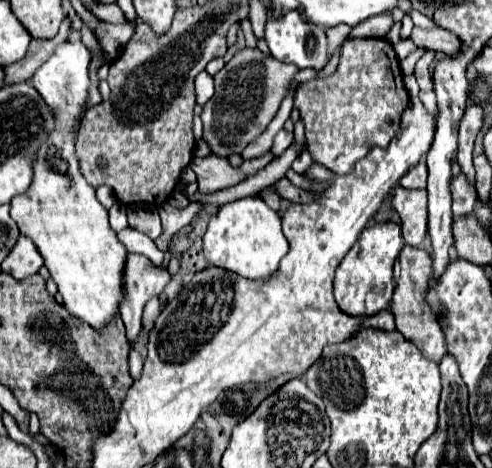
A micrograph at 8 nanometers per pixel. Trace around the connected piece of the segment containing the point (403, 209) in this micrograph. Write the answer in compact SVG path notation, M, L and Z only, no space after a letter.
M398 187L390 207L400 215L402 221L402 237L408 245L418 247L428 229L428 209L426 209L426 191L414 191L414 189L404 189Z

